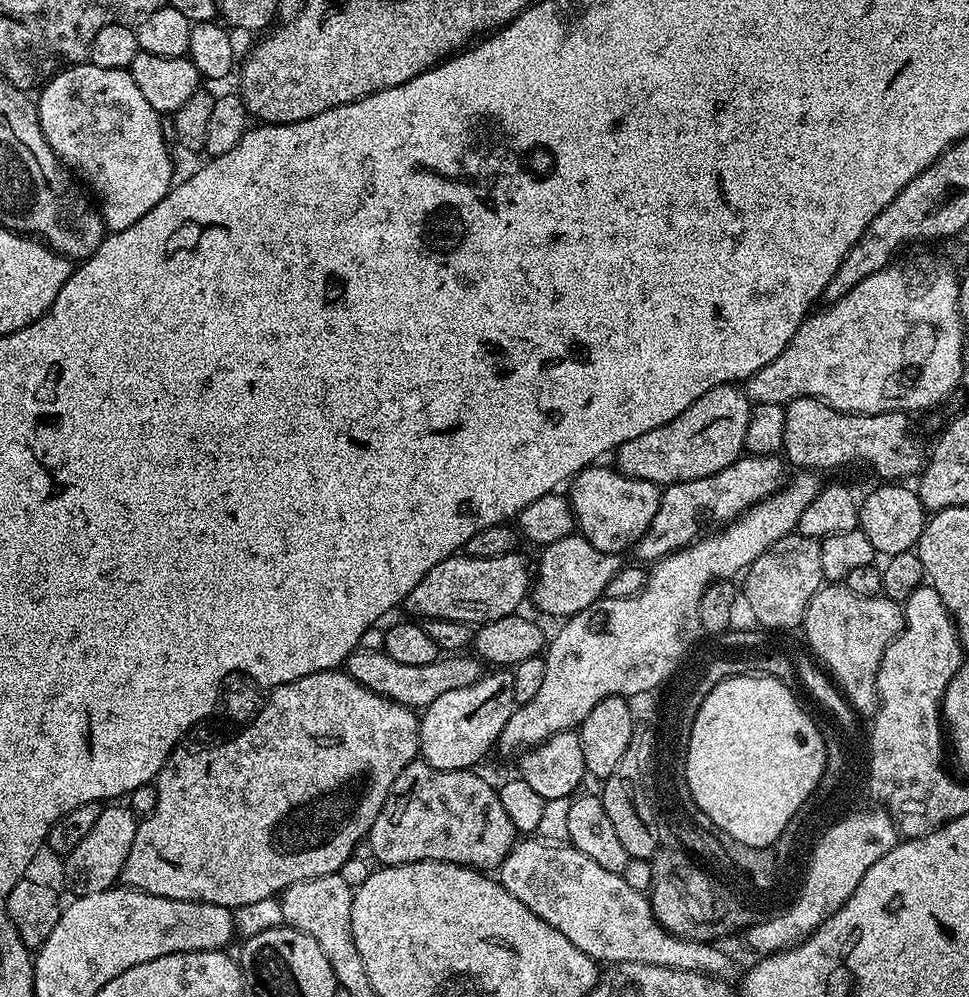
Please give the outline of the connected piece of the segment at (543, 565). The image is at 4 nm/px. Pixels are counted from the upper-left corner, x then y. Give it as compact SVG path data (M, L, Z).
M573 534L566 538L558 538L558 542L543 545L540 561L534 564L534 583L530 589L531 603L536 603L540 612L548 616L560 616L567 618L586 610L590 605L604 596L606 586L610 586L610 578L618 574L622 567L621 557L615 552L603 552L598 550L590 541L579 534Z

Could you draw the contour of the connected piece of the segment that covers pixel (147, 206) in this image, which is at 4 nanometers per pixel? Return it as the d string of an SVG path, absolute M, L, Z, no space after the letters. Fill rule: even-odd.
M90 62L71 65L56 73L39 89L36 109L42 134L60 163L75 173L94 196L96 191L98 211L109 233L121 232L126 230L126 226L134 226L134 222L138 222L142 214L154 210L168 189L173 187L172 156L168 153L170 144L163 140L161 113L156 112L150 102L146 102L129 69L106 70Z

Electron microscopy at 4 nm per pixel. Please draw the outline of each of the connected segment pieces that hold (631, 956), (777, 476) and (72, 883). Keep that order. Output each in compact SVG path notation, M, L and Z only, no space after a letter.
M536 838L521 839L500 865L498 879L528 910L538 914L559 933L565 934L574 946L599 963L650 963L682 971L696 971L716 978L727 977L726 974L734 968L733 960L724 951L716 948L717 945L709 941L673 936L656 920L651 901L645 893L632 889L621 873L603 869L571 845L555 844Z
M741 455L726 470L718 470L718 474L710 474L706 478L694 478L690 482L678 482L667 485L661 491L658 502L658 514L654 514L654 522L642 534L636 543L634 555L640 560L655 562L663 556L669 556L679 548L686 548L701 535L704 520L708 526L723 526L741 516L750 506L772 496L786 483L784 476L786 464L779 455L754 456Z
M116 806L104 807L102 814L98 814L98 823L91 828L90 834L86 834L86 839L75 850L70 850L68 856L63 857L64 880L73 897L98 894L120 880L126 854L130 854L130 846L134 846L138 817L131 807L112 807Z

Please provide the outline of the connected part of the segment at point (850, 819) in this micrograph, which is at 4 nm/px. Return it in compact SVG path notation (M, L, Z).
M858 811L845 815L848 817L837 824L829 823L823 832L815 837L816 845L812 848L808 868L805 867L802 872L809 882L808 888L804 888L804 896L800 896L800 908L796 908L796 912L792 912L788 920L776 920L776 924L764 924L764 928L754 925L747 929L748 944L756 954L783 951L817 932L847 902L850 894L858 890L858 882L862 882L866 870L870 870L870 866L874 866L874 862L878 862L882 854L886 854L897 844L896 823L887 812Z

